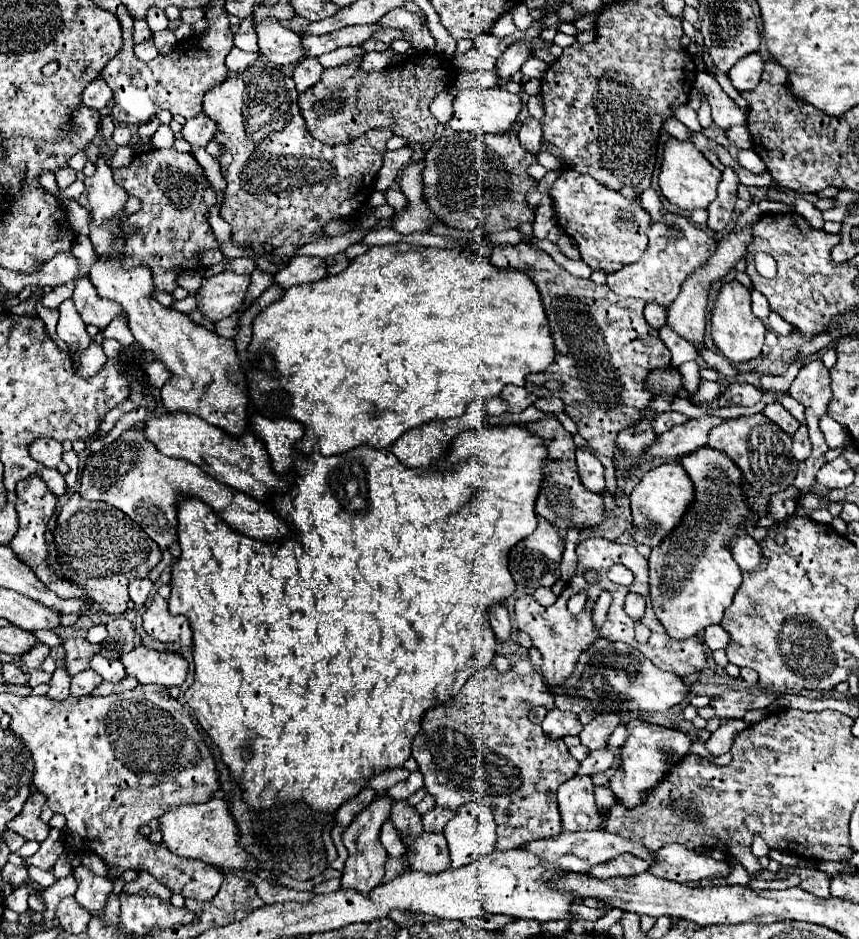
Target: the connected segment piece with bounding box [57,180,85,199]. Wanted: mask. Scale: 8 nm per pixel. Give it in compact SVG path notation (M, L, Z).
M76 180L67 189L59 190L59 197L77 199L81 193L85 190L85 185L82 181Z

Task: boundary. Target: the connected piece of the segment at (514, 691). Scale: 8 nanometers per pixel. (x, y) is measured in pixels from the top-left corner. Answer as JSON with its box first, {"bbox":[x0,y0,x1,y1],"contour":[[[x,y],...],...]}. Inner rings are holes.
{"bbox":[411,661,579,851],"contour":[[[519,661],[505,673],[497,671],[495,667],[485,667],[467,679],[451,703],[431,707],[423,715],[419,733],[413,737],[411,755],[419,763],[419,771],[425,777],[425,789],[435,797],[435,805],[449,809],[469,801],[483,801],[491,805],[497,823],[495,849],[499,851],[517,849],[531,839],[543,839],[563,831],[555,791],[579,769],[579,761],[571,759],[563,739],[555,741],[547,737],[539,725],[529,721],[529,709],[535,705],[553,707],[553,699],[543,683],[543,677],[537,673],[537,669],[531,667],[529,661]]]}

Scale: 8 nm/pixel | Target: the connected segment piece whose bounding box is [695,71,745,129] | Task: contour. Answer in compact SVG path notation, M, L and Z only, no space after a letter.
M705 71L699 73L697 79L695 79L695 87L705 89L707 101L711 105L713 121L717 123L717 127L727 129L731 125L745 123L745 111L741 111L737 107L737 103L719 87L719 83L711 75L707 75Z

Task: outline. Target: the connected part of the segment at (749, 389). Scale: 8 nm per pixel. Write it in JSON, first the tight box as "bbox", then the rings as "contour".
{"bbox":[719,383,763,407],"contour":[[[731,383],[725,393],[719,395],[719,405],[721,407],[731,407],[731,405],[745,405],[751,407],[759,403],[763,397],[763,391],[755,385],[749,383]]]}

